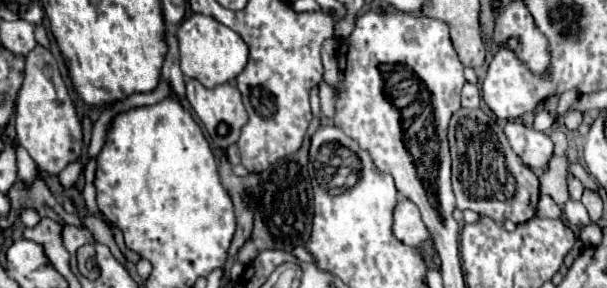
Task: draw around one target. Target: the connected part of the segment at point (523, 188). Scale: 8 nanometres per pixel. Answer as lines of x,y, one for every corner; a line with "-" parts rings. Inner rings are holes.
462,107
450,119
448,143
456,207
460,211
472,209
478,215
488,215
496,223
500,223
500,219
510,219
520,225
536,215
538,175
510,149
502,127
494,123
494,133
488,133
490,125
492,119
482,109

